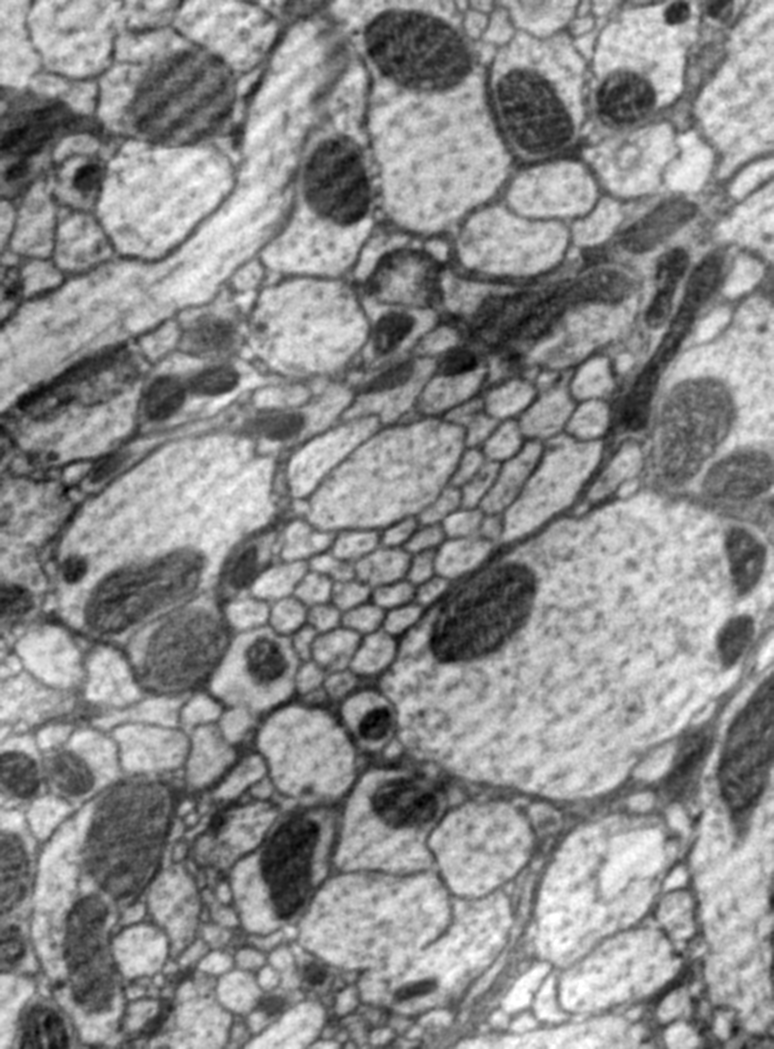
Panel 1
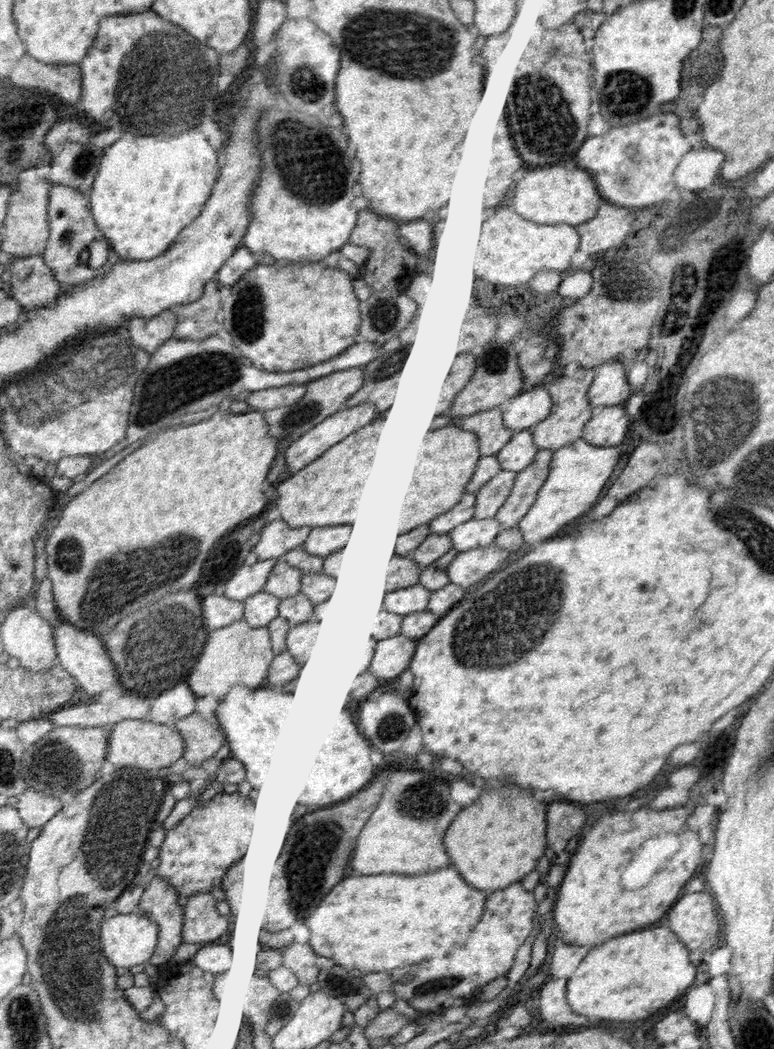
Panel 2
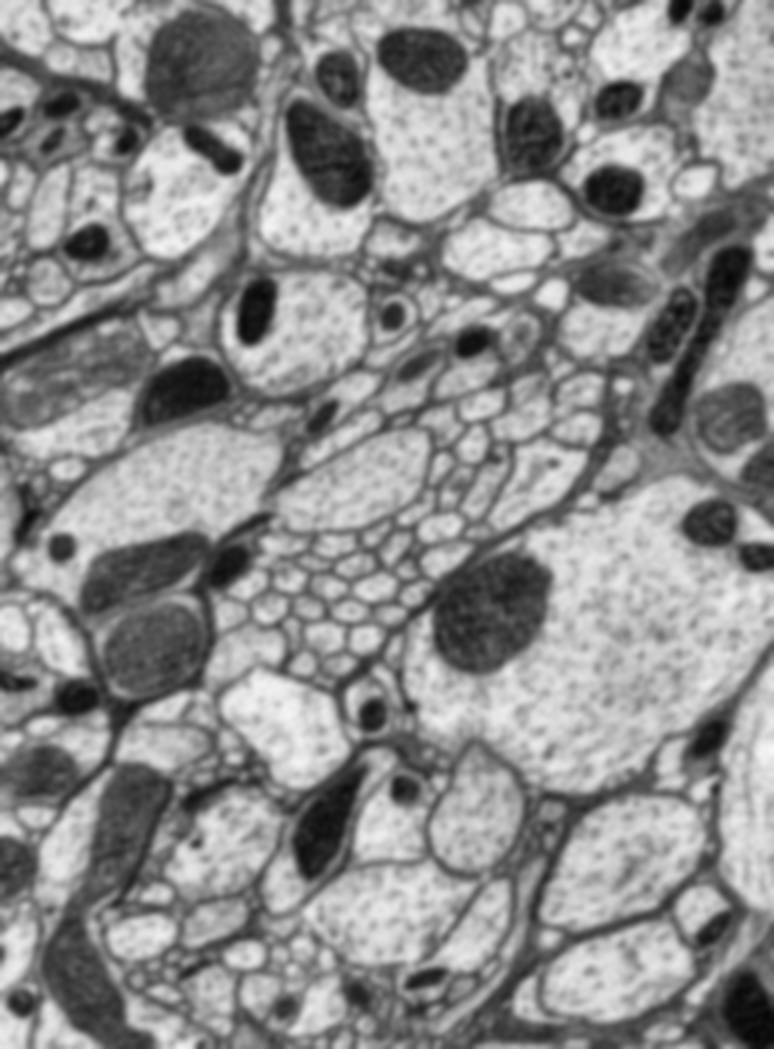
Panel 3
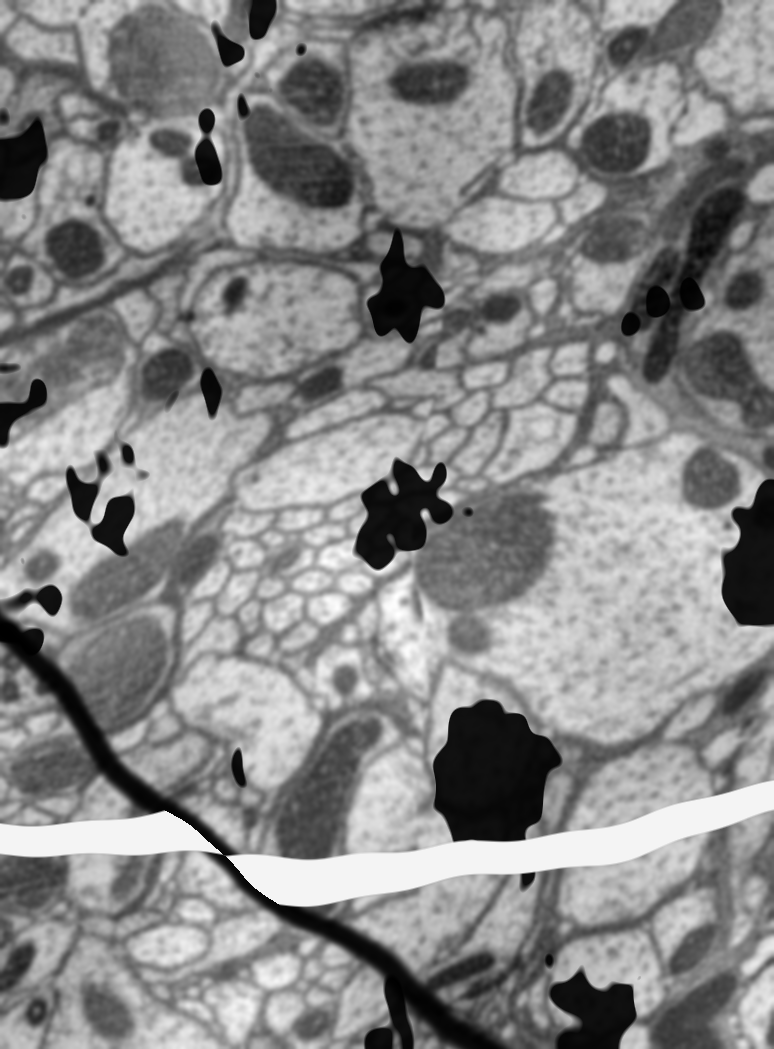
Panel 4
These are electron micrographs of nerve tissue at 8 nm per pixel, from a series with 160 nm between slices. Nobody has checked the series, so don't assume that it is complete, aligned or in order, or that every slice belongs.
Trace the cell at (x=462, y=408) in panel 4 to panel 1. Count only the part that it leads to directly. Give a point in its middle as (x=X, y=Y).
(x=507, y=441)

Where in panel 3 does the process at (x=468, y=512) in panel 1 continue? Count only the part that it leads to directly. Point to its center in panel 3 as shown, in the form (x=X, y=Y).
(x=442, y=526)

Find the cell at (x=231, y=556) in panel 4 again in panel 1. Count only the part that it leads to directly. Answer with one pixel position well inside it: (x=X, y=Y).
(x=316, y=589)

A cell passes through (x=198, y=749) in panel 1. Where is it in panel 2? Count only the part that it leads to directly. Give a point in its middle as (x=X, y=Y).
(x=202, y=741)

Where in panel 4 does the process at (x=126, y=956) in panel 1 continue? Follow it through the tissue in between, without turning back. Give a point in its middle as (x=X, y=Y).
(x=170, y=945)

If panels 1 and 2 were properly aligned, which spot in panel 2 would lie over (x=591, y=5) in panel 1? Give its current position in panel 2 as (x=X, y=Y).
(x=596, y=7)

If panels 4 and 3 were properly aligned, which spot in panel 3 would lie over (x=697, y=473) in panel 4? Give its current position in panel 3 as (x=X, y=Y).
(x=708, y=510)

